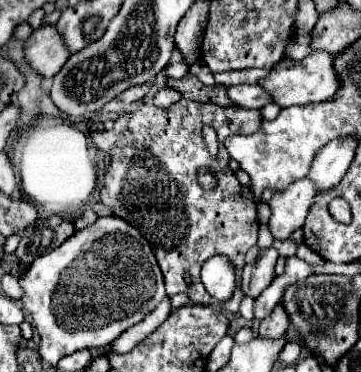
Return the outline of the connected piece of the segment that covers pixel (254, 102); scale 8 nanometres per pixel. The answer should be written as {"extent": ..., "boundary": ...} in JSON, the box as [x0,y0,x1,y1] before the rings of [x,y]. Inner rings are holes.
{"extent":[228,85,272,109],"boundary":[[[230,85],[228,97],[234,105],[246,109],[262,109],[264,105],[272,103],[270,95],[260,85]]]}

